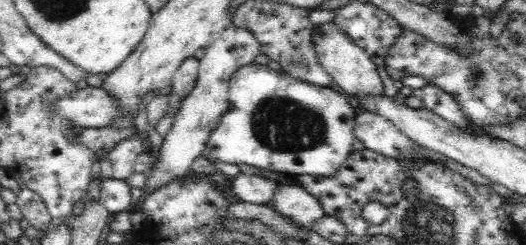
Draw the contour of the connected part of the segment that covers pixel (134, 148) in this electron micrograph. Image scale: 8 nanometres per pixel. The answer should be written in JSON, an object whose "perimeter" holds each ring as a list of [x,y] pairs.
{"perimeter":[[[133,135],[118,142],[107,156],[99,160],[101,178],[126,181],[129,176],[133,176],[135,158],[147,152],[144,150],[145,140],[145,137]]]}

